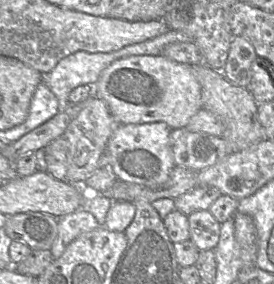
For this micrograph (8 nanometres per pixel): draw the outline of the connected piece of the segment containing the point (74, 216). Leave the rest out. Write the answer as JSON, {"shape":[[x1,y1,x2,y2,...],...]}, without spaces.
{"shape":[[83,207,57,219,58,234,49,250,53,259,59,258,78,236,100,227,93,214]]}

